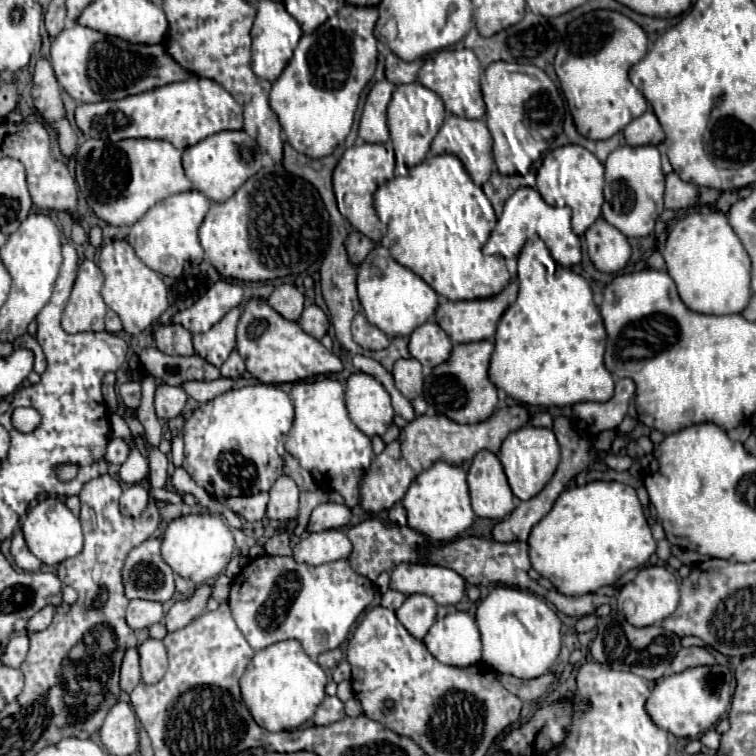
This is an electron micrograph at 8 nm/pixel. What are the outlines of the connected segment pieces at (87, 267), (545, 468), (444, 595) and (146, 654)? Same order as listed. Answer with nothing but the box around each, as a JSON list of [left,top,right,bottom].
[[61,260,107,334],[499,424,559,500],[391,564,465,606],[139,638,167,684]]

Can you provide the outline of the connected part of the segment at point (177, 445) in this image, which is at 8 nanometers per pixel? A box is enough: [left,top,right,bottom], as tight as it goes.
[171,434,183,466]

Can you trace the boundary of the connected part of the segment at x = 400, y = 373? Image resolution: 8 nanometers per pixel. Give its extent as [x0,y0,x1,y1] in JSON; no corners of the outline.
[393,358,423,400]

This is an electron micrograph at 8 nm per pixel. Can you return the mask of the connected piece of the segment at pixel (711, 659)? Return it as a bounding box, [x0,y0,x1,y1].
[671,648,715,672]

